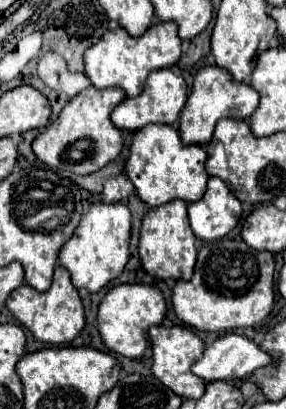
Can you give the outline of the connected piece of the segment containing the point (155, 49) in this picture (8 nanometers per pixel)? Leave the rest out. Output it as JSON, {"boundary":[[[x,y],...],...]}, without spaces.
{"boundary":[[[156,22],[146,30],[146,34],[138,38],[126,34],[122,28],[108,30],[98,40],[98,44],[90,46],[84,52],[84,72],[94,88],[122,88],[128,98],[134,98],[144,90],[146,76],[152,70],[170,68],[178,62],[182,54],[180,46],[182,40],[178,38],[178,26],[174,26],[174,22]]]}

